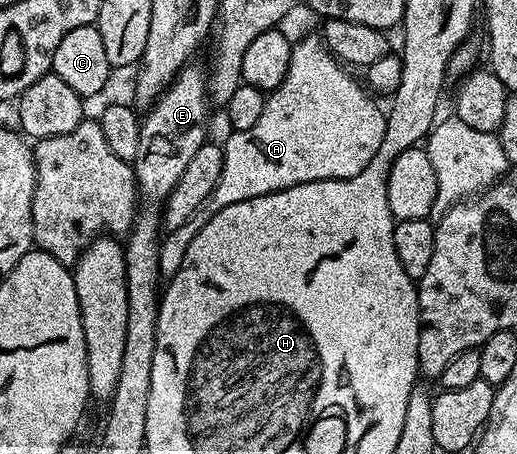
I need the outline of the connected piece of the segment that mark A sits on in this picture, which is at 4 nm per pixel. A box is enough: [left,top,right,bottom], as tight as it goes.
[207,36,386,214]

